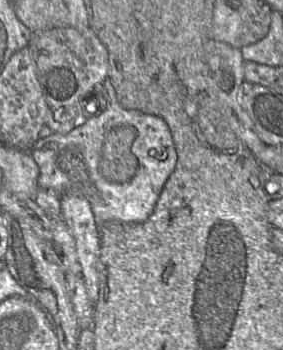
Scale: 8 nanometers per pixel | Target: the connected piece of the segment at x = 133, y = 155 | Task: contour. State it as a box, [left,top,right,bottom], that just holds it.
[44,79,177,223]

